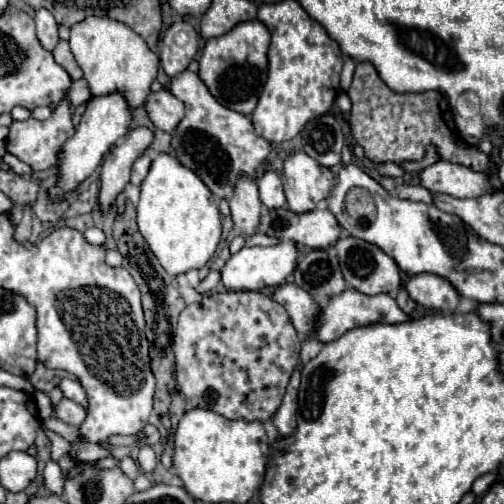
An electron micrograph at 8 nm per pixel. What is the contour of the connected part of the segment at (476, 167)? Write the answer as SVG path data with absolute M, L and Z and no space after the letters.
M357 63L351 89L347 91L353 109L349 115L349 127L353 139L365 149L371 161L421 161L427 147L433 145L437 155L445 161L465 165L473 171L483 171L483 151L459 139L451 107L443 93L393 93L377 75L371 63Z

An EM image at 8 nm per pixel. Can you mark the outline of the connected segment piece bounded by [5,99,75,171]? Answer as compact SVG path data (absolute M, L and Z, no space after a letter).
M63 99L57 109L53 111L51 119L47 121L37 121L37 119L27 119L27 121L13 121L9 127L9 135L5 139L7 151L19 157L23 163L27 163L33 171L43 171L53 165L57 165L57 153L61 145L75 133L73 123L71 123L71 111L69 111L69 101Z

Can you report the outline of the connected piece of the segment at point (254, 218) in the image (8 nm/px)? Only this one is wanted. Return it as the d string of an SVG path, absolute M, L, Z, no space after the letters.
M239 179L237 191L233 199L229 199L231 205L231 217L233 223L245 233L253 235L259 231L259 219L261 219L261 199L257 191L257 183L251 179Z

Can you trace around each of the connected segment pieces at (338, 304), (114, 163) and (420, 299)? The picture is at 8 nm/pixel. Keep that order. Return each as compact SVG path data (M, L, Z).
M345 289L341 295L331 297L329 303L323 307L321 319L315 327L315 337L323 343L329 343L329 341L339 339L341 335L345 335L347 331L351 331L355 327L365 327L367 323L405 323L409 319L411 317L407 313L403 313L397 307L395 299L389 295L363 295L359 291Z
M139 127L131 131L119 145L115 145L103 165L99 175L99 211L107 213L117 199L117 195L129 183L129 173L133 161L151 145L153 133L147 127Z
M431 273L415 275L407 281L405 289L415 303L419 303L425 309L437 311L437 313L453 311L459 303L457 291L451 287L447 279L439 275L431 275Z

